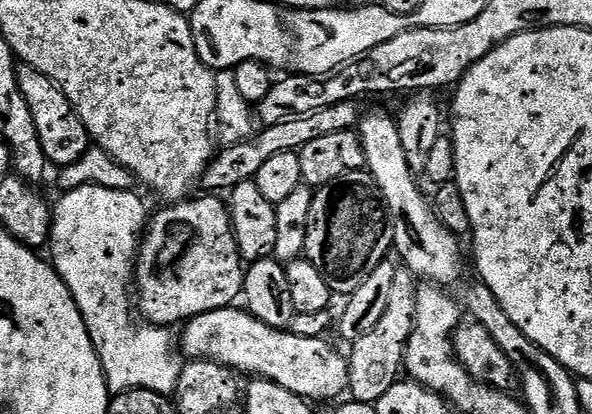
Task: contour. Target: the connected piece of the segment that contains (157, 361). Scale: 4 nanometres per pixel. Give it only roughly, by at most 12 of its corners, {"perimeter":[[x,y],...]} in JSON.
{"perimeter":[[132,189],[65,192],[56,274],[109,394],[175,394],[182,357],[134,312],[150,209]]}

